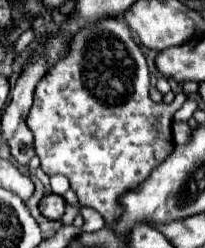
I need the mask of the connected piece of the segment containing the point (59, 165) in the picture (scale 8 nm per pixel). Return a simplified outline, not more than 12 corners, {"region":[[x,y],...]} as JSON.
{"region":[[120,16],[92,20],[34,90],[48,176],[108,228],[172,152],[170,104]]}

